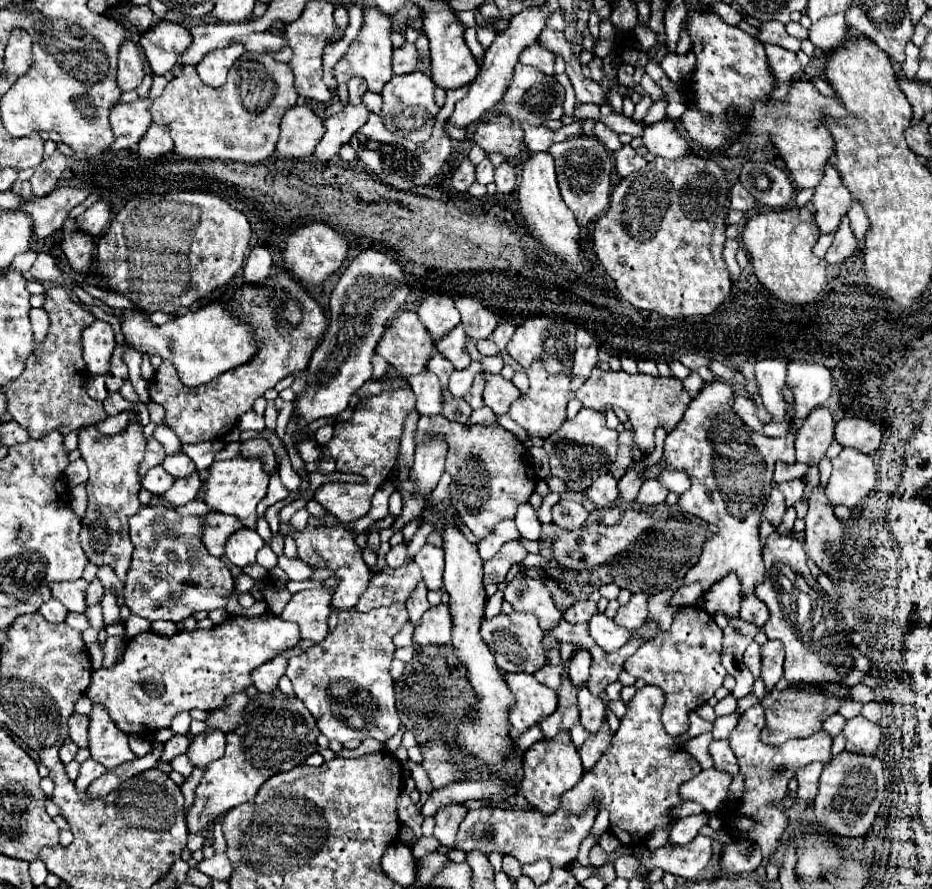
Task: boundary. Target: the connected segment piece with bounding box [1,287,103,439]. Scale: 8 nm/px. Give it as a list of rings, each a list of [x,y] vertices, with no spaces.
[[[49,287],[45,291],[43,309],[49,315],[49,331],[45,341],[27,359],[21,377],[9,381],[1,389],[3,393],[7,393],[7,399],[15,397],[7,403],[7,409],[13,419],[29,431],[33,439],[39,439],[55,429],[67,435],[73,429],[103,421],[101,401],[89,399],[83,389],[85,361],[81,347],[81,331],[91,325],[95,317],[83,305],[75,303],[63,287]]]

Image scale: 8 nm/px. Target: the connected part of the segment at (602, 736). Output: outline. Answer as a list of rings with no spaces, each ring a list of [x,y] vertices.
[[[607,723],[599,729],[599,733],[593,733],[587,737],[587,741],[577,749],[583,761],[583,769],[589,771],[593,769],[593,765],[599,761],[599,757],[609,749],[611,745],[611,731],[607,727]]]

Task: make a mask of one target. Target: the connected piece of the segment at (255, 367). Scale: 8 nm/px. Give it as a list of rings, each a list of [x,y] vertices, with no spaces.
[[[279,273],[273,277],[273,281],[281,281],[281,285],[287,285],[287,295],[293,295],[303,305],[303,321],[297,327],[289,327],[285,321],[279,321],[275,317],[277,303],[271,301],[271,289],[261,287],[241,287],[241,293],[235,293],[233,297],[223,297],[231,303],[233,309],[237,309],[253,327],[257,333],[257,355],[247,365],[235,367],[227,373],[223,373],[219,379],[199,385],[199,387],[185,387],[175,367],[169,361],[163,361],[161,367],[155,371],[155,377],[149,381],[149,397],[151,401],[163,405],[165,409],[165,425],[177,433],[181,443],[201,443],[211,441],[227,433],[237,425],[239,417],[253,409],[253,403],[263,397],[267,389],[273,389],[277,381],[285,379],[287,375],[301,373],[307,369],[313,349],[319,345],[319,339],[325,333],[327,317],[323,309],[313,301],[303,287],[295,285],[287,273]]]

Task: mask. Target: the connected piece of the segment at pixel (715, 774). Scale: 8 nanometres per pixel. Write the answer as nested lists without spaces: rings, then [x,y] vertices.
[[[711,767],[711,769],[701,771],[691,781],[687,781],[679,789],[679,793],[683,799],[701,803],[707,813],[713,813],[725,803],[731,779],[733,777],[727,771],[719,771],[719,769]]]

